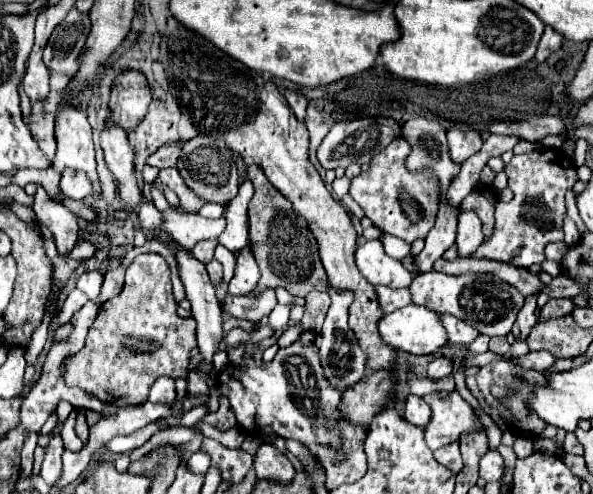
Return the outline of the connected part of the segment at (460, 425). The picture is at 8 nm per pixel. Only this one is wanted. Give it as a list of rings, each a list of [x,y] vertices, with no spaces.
[[[434,392],[424,396],[432,408],[432,418],[424,428],[426,444],[436,450],[448,442],[460,438],[462,432],[482,428],[472,406],[456,392]]]

